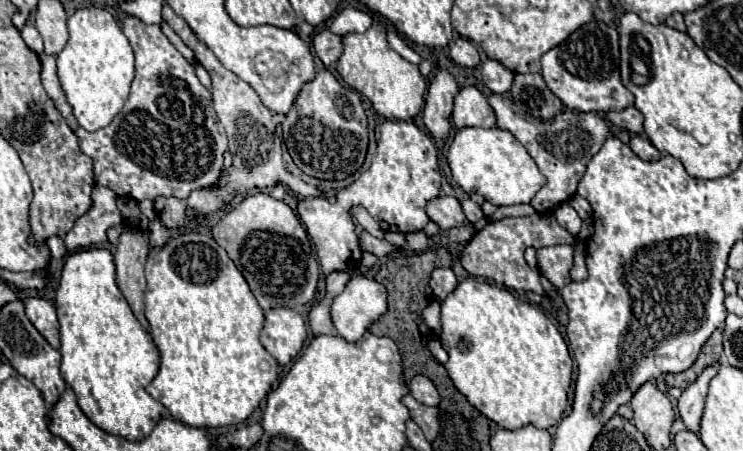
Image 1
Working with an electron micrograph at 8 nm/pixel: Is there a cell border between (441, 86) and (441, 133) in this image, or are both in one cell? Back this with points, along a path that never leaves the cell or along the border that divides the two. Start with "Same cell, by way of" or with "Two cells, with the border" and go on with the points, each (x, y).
Same cell, by way of (439, 100), (439, 113)

